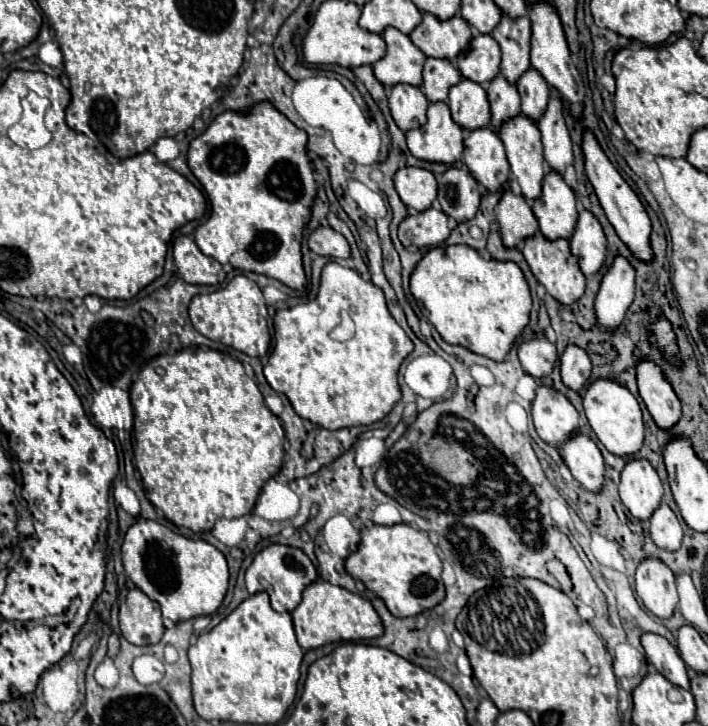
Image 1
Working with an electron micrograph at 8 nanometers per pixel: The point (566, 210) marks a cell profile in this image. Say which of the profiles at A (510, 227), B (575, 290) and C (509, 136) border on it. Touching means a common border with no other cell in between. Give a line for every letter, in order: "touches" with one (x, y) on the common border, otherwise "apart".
A: touches (534, 216)
B: touches (549, 238)
C: touches (541, 187)

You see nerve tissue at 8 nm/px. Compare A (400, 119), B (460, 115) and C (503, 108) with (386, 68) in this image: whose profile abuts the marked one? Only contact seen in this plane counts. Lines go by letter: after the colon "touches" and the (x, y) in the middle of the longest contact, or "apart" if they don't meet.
A: touches (404, 83)
B: apart
C: apart

